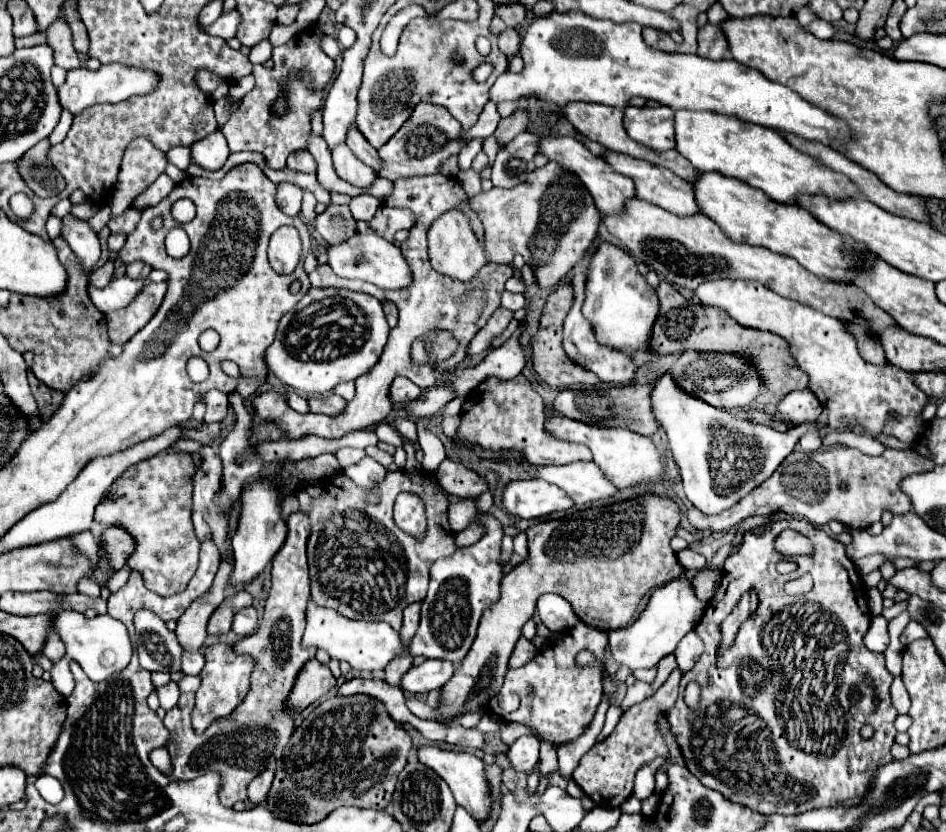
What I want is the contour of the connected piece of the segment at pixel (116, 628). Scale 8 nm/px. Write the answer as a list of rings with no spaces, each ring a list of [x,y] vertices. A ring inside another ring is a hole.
[[[63,609],[59,613],[53,611],[51,629],[65,643],[67,657],[71,661],[77,661],[81,665],[81,669],[87,673],[87,677],[93,679],[95,683],[101,683],[109,675],[125,669],[131,661],[133,649],[131,649],[127,627],[109,615],[97,615],[93,619],[87,619],[83,613],[77,613],[73,609]]]

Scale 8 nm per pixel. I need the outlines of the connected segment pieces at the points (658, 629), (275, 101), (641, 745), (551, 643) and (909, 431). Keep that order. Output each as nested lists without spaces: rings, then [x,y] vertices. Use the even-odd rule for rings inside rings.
[[[673,579],[665,583],[661,589],[655,589],[649,597],[645,611],[639,615],[635,623],[627,629],[617,629],[615,635],[609,637],[609,649],[617,663],[635,669],[651,669],[665,655],[673,653],[677,643],[695,629],[699,619],[703,617],[705,603],[697,599],[693,585],[689,579]]]
[[[317,29],[301,31],[289,43],[273,49],[273,69],[265,69],[263,65],[253,67],[257,85],[241,99],[239,107],[221,127],[231,151],[259,151],[265,155],[269,167],[283,169],[289,153],[307,147],[307,135],[311,131],[309,115],[323,105],[323,89],[335,69],[335,61],[321,51],[319,37],[321,31]],[[303,71],[313,77],[311,89],[301,85],[297,73]]]
[[[675,669],[669,679],[659,687],[659,691],[645,699],[639,705],[633,705],[627,713],[621,715],[617,727],[613,729],[613,733],[601,741],[595,743],[579,761],[577,769],[573,771],[573,781],[583,789],[583,793],[597,805],[597,807],[619,807],[621,803],[625,803],[625,799],[633,793],[633,781],[635,781],[635,773],[651,763],[653,759],[667,755],[667,745],[663,741],[663,737],[657,731],[655,719],[657,715],[667,713],[675,699],[677,699],[677,689],[679,689],[679,681],[681,681],[681,671]]]
[[[577,621],[571,629],[557,633],[547,641],[547,645],[531,659],[527,665],[519,669],[509,669],[505,675],[503,689],[497,695],[497,703],[503,703],[507,691],[517,693],[521,705],[517,711],[507,713],[505,707],[499,709],[499,717],[505,721],[515,721],[523,725],[533,725],[541,739],[551,741],[555,745],[569,743],[584,733],[589,726],[595,709],[603,697],[603,665],[605,665],[605,647],[607,647],[607,631],[585,625]],[[581,649],[589,649],[597,663],[595,665],[577,665],[577,653]]]
[[[713,279],[701,283],[695,295],[703,305],[725,309],[743,327],[771,331],[783,337],[789,343],[797,367],[809,375],[807,389],[829,411],[827,425],[831,429],[861,427],[869,437],[891,435],[903,443],[913,443],[923,435],[927,425],[921,419],[921,411],[929,403],[929,397],[899,367],[891,363],[883,367],[867,363],[859,355],[855,335],[845,323],[793,299],[785,299],[757,281]]]

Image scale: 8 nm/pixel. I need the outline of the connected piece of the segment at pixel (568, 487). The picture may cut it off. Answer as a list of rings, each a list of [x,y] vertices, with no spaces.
[[[575,461],[567,465],[545,465],[545,467],[529,467],[533,477],[545,479],[569,493],[577,505],[611,499],[619,489],[605,477],[605,473],[589,463]]]

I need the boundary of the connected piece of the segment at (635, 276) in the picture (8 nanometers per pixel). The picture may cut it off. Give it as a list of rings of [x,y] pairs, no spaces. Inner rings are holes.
[[[603,243],[593,253],[589,263],[587,299],[583,305],[583,313],[585,317],[589,317],[589,321],[593,321],[597,339],[603,345],[621,349],[633,357],[639,351],[649,355],[647,345],[653,321],[657,317],[657,293],[637,271],[635,259],[627,251],[611,243]]]

